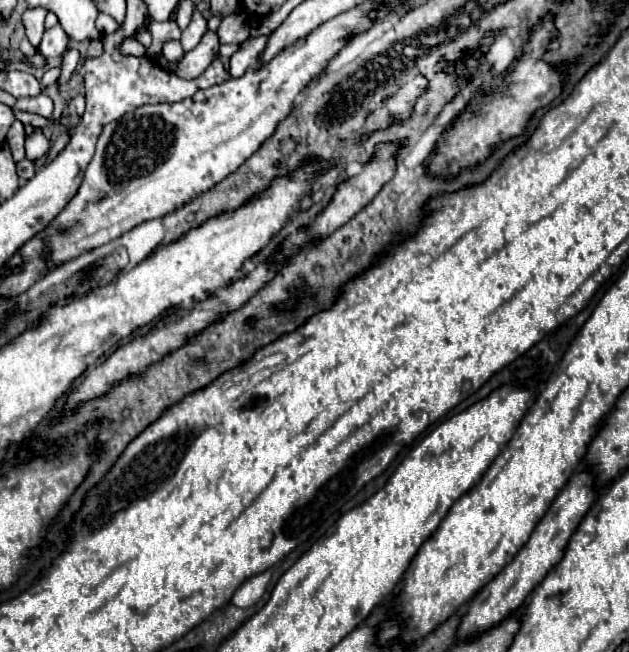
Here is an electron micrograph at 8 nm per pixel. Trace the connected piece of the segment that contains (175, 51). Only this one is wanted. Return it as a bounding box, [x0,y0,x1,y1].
[163,42,183,62]

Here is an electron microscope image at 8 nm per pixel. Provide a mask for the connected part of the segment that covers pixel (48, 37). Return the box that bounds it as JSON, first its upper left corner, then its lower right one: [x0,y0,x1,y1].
[37,24,69,58]

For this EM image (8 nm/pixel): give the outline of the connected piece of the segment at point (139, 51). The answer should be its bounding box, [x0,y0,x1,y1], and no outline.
[118,38,145,56]

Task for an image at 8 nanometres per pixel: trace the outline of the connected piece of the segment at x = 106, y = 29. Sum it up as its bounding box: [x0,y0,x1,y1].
[95,12,117,34]

